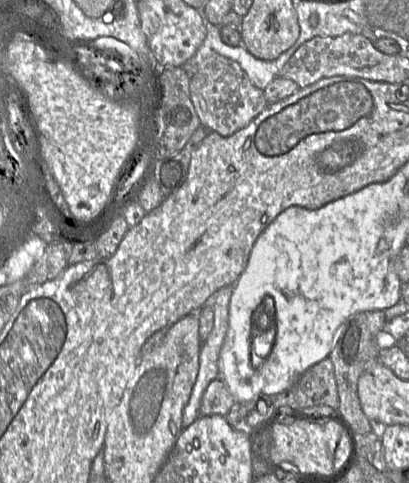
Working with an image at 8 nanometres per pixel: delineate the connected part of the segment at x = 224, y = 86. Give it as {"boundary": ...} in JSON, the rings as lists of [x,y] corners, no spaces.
{"boundary":[[[222,55],[206,57],[187,73],[191,100],[201,125],[222,136],[230,136],[246,126],[268,104],[264,91],[254,86],[239,63]]]}

